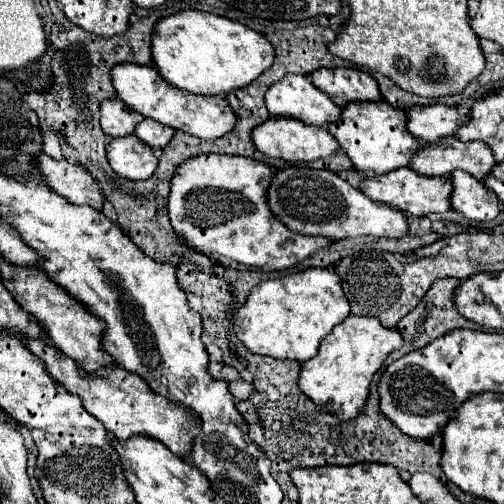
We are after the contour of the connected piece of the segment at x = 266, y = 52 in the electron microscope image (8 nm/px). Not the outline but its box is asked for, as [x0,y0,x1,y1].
[152,10,274,94]

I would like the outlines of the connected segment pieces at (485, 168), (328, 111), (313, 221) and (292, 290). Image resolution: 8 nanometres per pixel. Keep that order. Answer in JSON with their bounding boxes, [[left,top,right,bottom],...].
[[408,136,494,182],[264,74,342,126],[268,166,408,240],[236,268,350,362]]

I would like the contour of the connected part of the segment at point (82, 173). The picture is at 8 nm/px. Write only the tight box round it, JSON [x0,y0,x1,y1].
[36,154,108,210]

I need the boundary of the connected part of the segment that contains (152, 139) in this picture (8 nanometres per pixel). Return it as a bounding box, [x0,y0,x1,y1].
[134,118,174,150]

